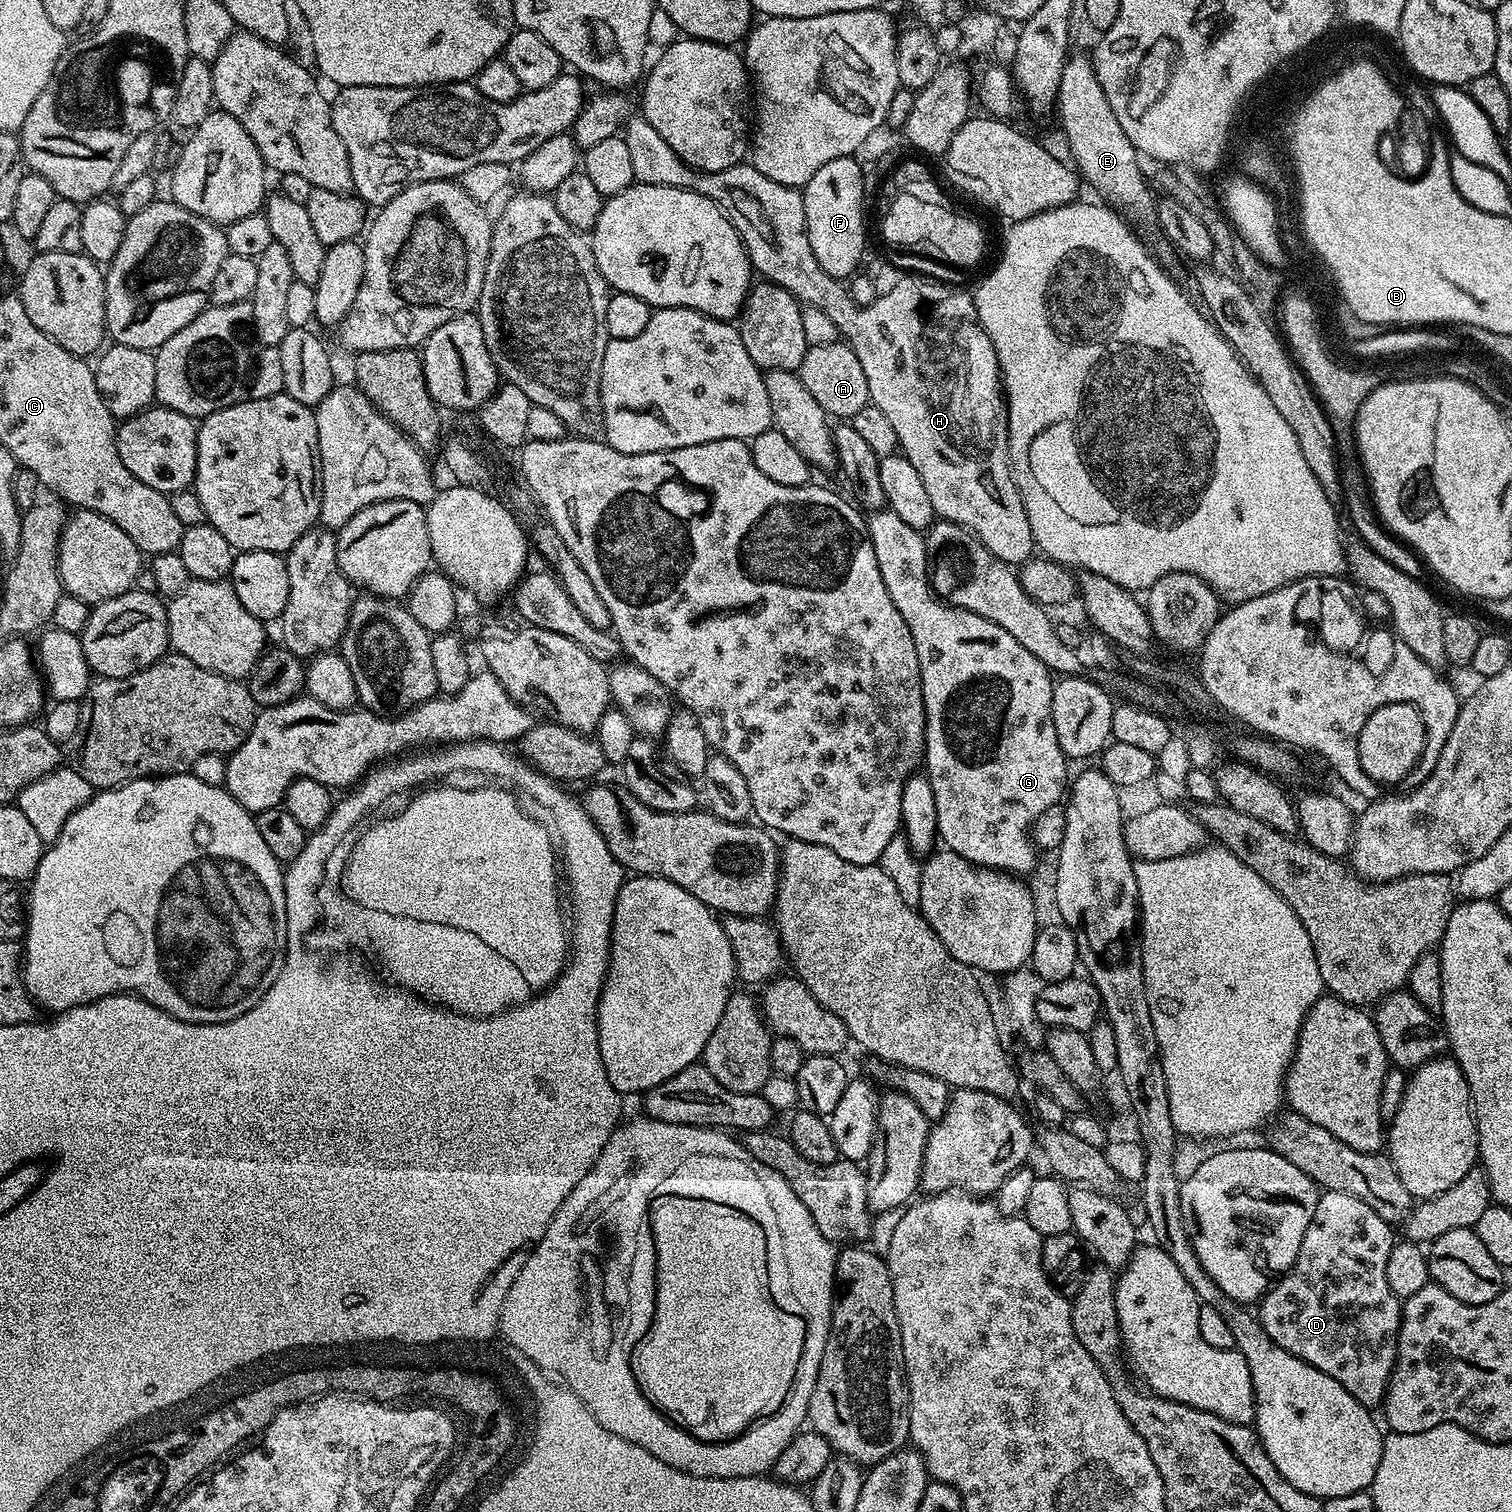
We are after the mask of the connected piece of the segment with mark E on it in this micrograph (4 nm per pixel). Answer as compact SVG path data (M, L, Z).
M1073 53L1065 61L1056 114L1060 116L1070 154L1083 181L1085 178L1097 194L1102 196L1101 199L1107 200L1107 197L1113 201L1110 201L1113 205L1120 204L1136 216L1153 213L1156 198L1153 198L1140 170L1139 153L1119 125L1087 53Z

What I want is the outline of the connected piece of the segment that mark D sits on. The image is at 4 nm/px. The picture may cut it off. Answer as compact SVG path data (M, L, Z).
M1321 1191L1295 1262L1275 1281L1274 1287L1264 1293L1258 1304L1260 1325L1275 1344L1322 1370L1322 1374L1330 1374L1330 1378L1337 1380L1369 1410L1379 1409L1384 1403L1396 1365L1396 1339L1400 1337L1402 1300L1390 1290L1390 1282L1386 1280L1386 1262L1390 1262L1394 1243L1392 1232L1393 1225L1378 1218L1366 1202L1351 1194Z

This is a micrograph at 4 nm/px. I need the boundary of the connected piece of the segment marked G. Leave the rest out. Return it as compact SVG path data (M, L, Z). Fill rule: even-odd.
M891 510L871 513L866 527L874 546L882 582L890 590L898 614L910 626L920 663L920 685L924 695L923 767L934 790L938 810L936 830L943 847L956 852L981 868L994 868L1009 874L1024 874L1036 864L1038 849L1030 835L1032 825L1047 808L1061 803L1069 783L1069 757L1058 746L1052 717L1053 673L1022 642L1010 638L1002 626L956 608L941 600L932 590L928 570L928 551L921 529L906 526Z

